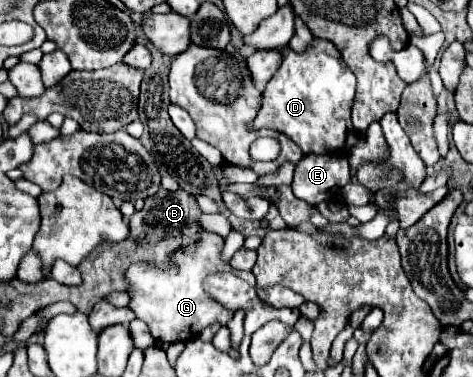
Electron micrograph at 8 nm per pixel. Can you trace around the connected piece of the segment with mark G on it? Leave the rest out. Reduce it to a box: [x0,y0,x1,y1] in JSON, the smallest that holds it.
[125,231,255,343]

